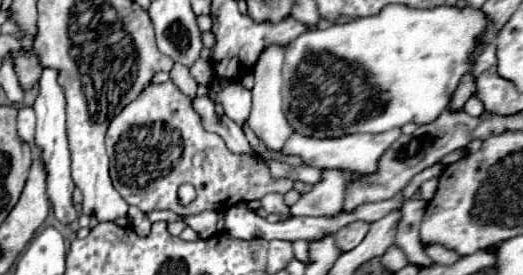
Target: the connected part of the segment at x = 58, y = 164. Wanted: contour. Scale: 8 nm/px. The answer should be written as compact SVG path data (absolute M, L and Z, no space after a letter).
M44 68L38 88L38 98L34 102L36 112L36 146L40 148L40 160L46 170L46 188L48 188L48 200L52 204L54 216L62 224L70 224L78 218L78 212L72 204L72 192L74 182L70 178L70 152L68 152L68 138L66 138L66 100L64 92L58 84L58 72L52 68Z

